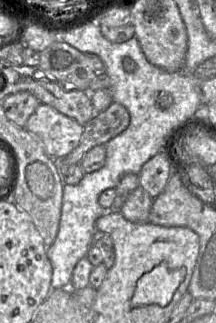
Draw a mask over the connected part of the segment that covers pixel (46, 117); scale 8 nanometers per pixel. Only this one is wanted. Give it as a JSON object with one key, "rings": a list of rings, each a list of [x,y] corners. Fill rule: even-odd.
{"rings":[[[40,104],[28,118],[25,129],[42,144],[53,159],[64,159],[79,144],[84,126],[53,107]]]}

